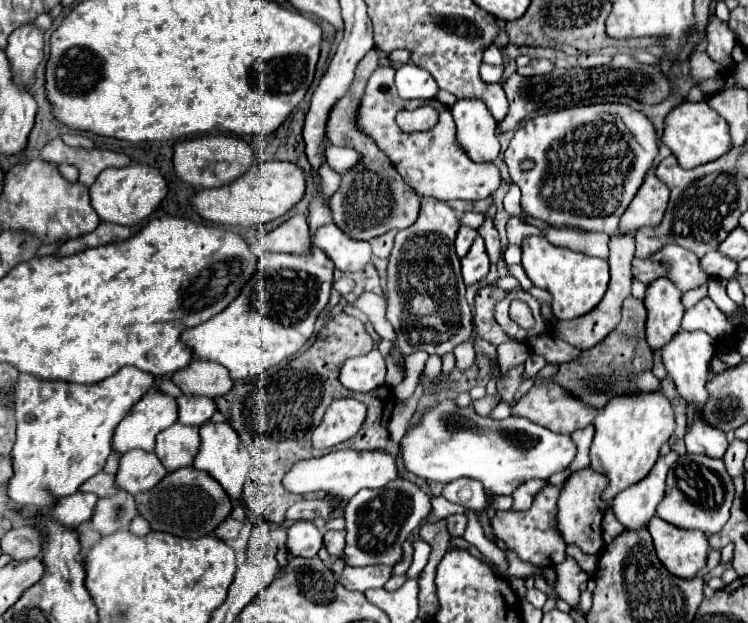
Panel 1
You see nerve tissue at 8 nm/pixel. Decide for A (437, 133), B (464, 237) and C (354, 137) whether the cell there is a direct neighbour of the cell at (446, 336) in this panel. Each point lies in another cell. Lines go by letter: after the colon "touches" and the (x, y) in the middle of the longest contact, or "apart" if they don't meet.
A: touches (432, 197)
B: touches (454, 243)
C: touches (415, 219)

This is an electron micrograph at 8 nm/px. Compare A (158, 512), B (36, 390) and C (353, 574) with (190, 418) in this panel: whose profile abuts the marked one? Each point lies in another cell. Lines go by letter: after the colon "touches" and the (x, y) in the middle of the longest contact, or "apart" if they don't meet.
A: apart
B: apart
C: apart

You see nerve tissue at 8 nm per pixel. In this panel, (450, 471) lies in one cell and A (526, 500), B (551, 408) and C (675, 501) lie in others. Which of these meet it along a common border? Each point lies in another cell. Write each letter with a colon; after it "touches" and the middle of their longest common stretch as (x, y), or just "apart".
A: touches (527, 481)
B: touches (540, 424)
C: apart

